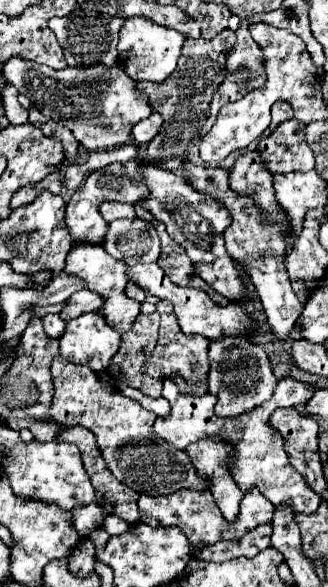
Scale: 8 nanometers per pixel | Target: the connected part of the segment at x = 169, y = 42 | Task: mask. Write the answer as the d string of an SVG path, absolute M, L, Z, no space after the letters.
M131 17L125 21L125 25L119 31L119 65L127 71L127 75L133 81L161 81L167 79L175 67L177 59L181 55L183 35L175 29L167 29L163 25L153 23L147 17Z

